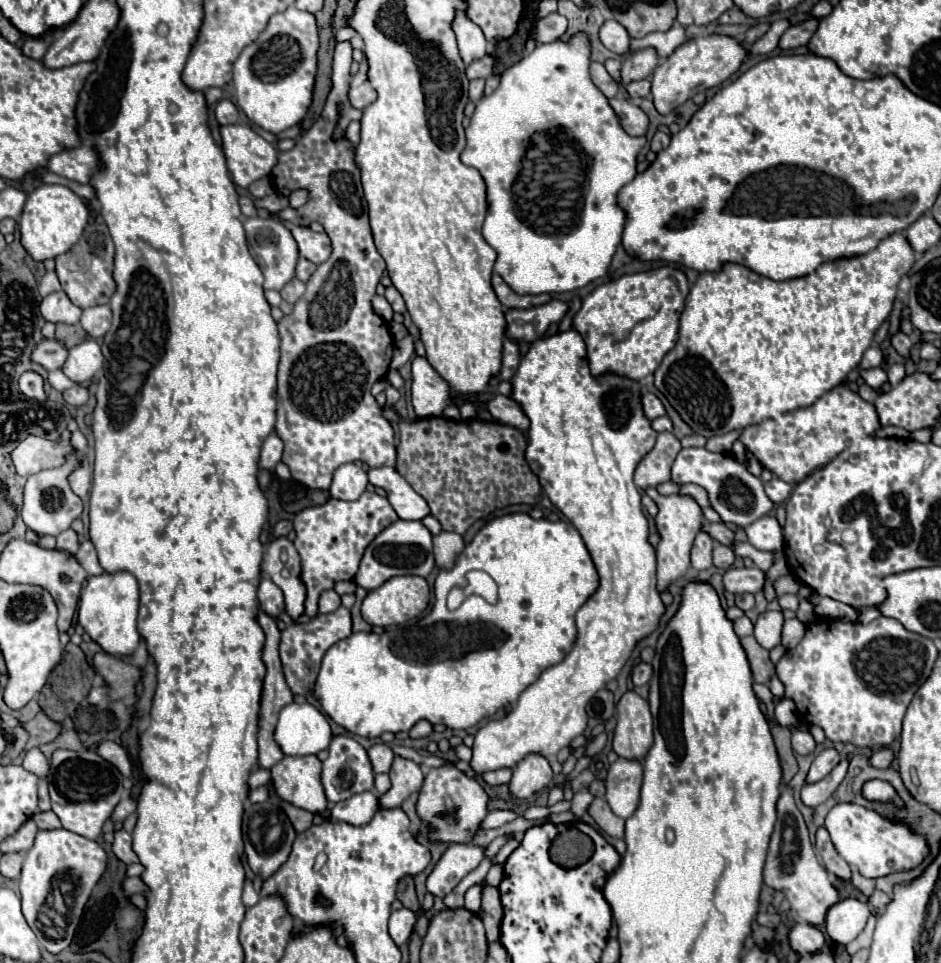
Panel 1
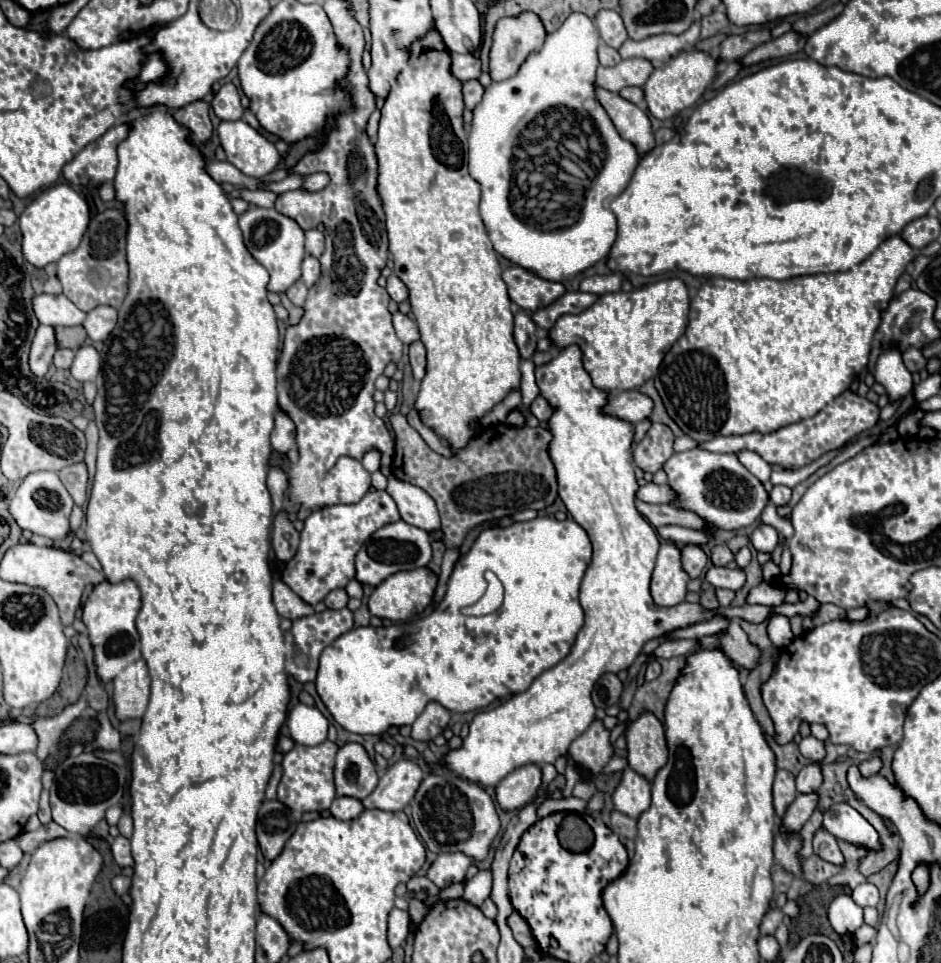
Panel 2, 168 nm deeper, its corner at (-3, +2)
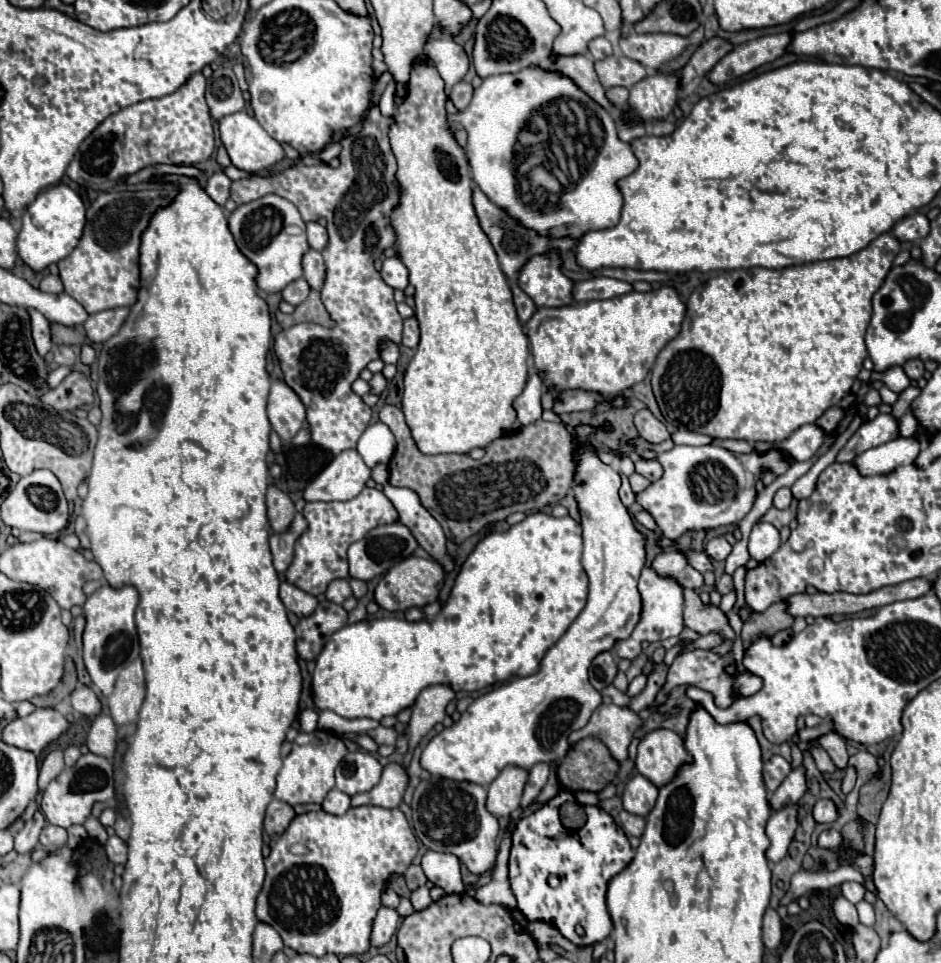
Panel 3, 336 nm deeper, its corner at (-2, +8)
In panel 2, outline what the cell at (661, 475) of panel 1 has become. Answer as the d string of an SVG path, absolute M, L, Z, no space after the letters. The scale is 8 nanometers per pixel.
M651 423L647 435L633 449L633 461L643 471L655 473L673 455L673 433L663 423Z

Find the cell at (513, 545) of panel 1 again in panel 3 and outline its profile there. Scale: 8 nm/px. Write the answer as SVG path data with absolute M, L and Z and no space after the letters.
M538 511L538 513L530 513L524 521L512 525L504 533L496 533L496 531L488 533L484 539L478 541L478 545L474 547L474 551L464 561L464 565L462 565L456 581L454 581L450 599L440 609L440 615L434 617L432 621L422 619L422 621L416 621L416 623L406 623L406 619L394 619L394 617L360 621L360 623L346 625L346 627L338 629L328 639L328 643L324 645L322 653L316 659L316 669L314 669L314 675L312 675L312 693L314 693L316 707L318 709L330 709L330 711L338 713L344 719L362 719L362 717L368 717L368 719L380 721L382 717L398 715L402 709L414 705L414 701L420 695L420 691L426 689L426 687L430 687L430 685L448 685L456 693L458 691L474 693L474 691L480 691L480 689L484 689L488 685L506 683L506 681L512 681L516 677L528 677L528 675L538 673L542 657L546 655L546 651L566 633L566 629L572 625L572 621L578 617L578 613L586 605L586 595L588 595L586 585L588 585L588 581L586 581L586 573L584 573L582 565L580 565L580 559L582 559L582 527L572 517L560 517L560 519L556 519L552 515L546 515L546 513Z

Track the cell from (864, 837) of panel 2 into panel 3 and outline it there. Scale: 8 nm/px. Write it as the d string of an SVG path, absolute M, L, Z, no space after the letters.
M820 799L814 805L814 819L816 819L816 823L834 823L838 819L838 809L836 809L834 801Z

